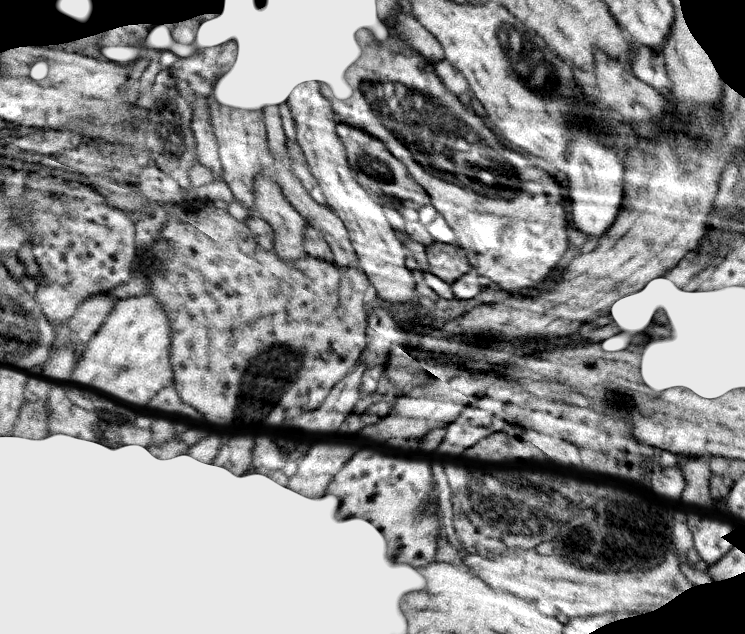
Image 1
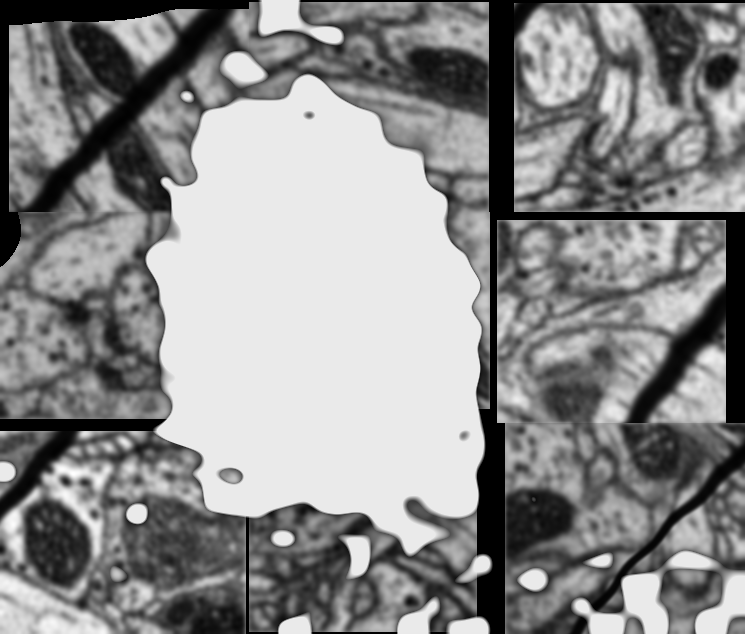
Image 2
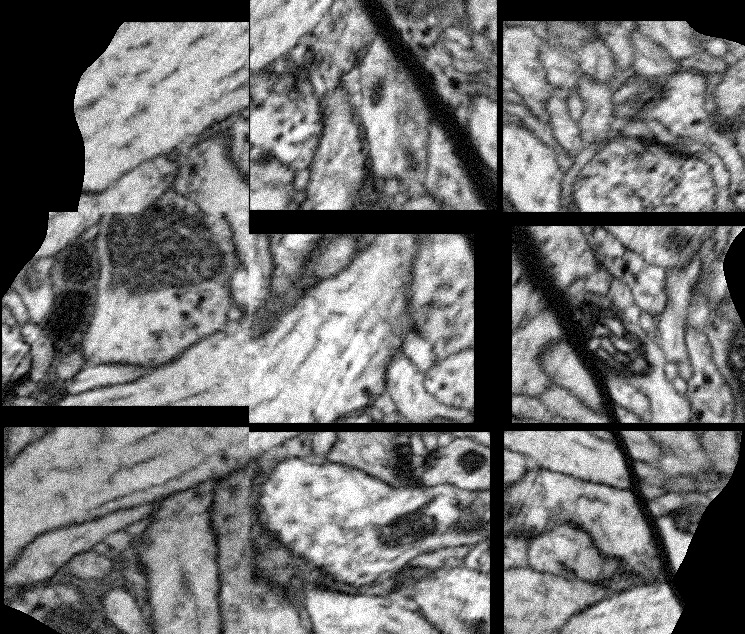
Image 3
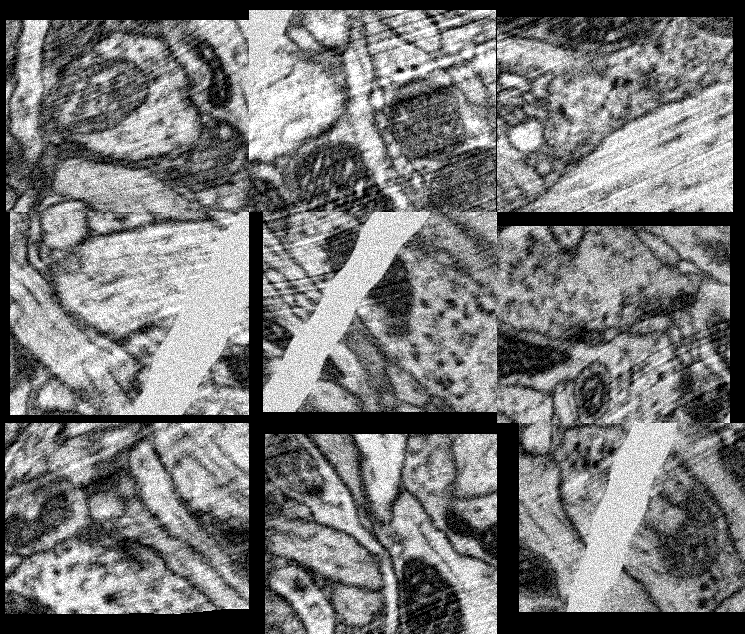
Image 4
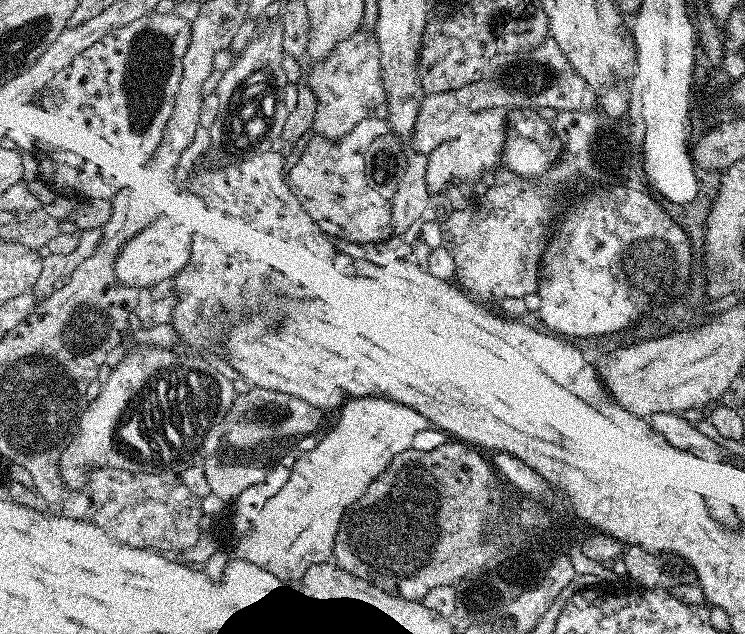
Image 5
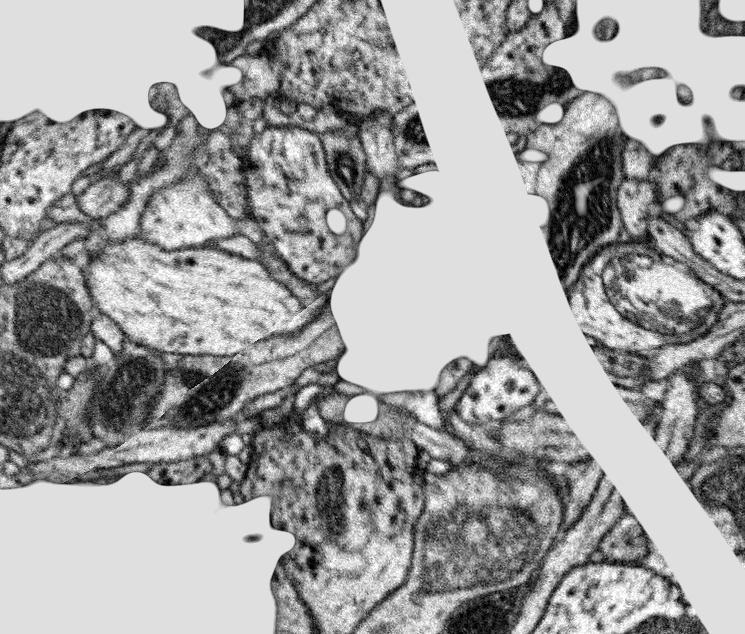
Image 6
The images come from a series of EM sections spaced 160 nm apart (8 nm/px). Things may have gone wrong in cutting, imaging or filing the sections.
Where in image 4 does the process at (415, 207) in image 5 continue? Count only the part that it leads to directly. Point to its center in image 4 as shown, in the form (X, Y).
(562, 397)

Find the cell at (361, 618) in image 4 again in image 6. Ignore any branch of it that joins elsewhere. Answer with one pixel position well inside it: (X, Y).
(632, 204)

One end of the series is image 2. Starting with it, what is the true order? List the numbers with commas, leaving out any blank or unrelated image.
2, 1, 3, 5, 4, 6

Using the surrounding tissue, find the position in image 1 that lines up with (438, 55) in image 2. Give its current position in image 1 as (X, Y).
(70, 102)

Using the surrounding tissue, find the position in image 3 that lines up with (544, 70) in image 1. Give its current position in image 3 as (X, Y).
(418, 630)

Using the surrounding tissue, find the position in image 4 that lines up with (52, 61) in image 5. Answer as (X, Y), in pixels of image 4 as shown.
(486, 290)

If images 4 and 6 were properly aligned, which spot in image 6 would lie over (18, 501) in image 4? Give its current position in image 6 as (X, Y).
(744, 500)

